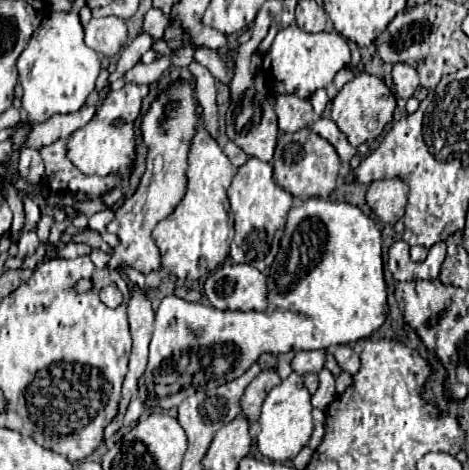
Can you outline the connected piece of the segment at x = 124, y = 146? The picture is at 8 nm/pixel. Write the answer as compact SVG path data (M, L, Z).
M124 85L118 91L110 91L102 105L96 109L96 115L80 129L76 129L68 137L66 157L84 173L84 175L118 175L120 179L128 179L130 171L136 163L136 147L134 147L134 123L140 115L142 99L148 93L148 87L142 85Z

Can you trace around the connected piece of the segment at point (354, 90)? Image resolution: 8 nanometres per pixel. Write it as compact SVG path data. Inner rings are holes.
M358 71L354 75L354 79L348 81L338 91L338 95L332 99L332 119L338 125L338 129L348 137L352 147L358 147L362 143L374 141L384 131L388 121L392 121L394 109L396 109L394 93L386 87L386 83L380 77L370 75L366 71ZM370 121L374 121L374 125L376 125L376 127L372 127L372 131L368 129Z

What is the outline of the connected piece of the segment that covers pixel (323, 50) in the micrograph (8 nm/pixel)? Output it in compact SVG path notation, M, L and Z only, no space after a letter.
M296 25L280 29L270 51L266 53L266 75L270 79L270 87L280 93L298 93L300 97L310 97L316 89L332 83L334 75L348 65L350 49L346 39L336 31L322 33L306 33Z

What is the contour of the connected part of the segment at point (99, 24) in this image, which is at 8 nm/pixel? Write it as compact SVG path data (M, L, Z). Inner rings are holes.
M92 17L86 25L86 45L106 57L114 57L126 39L126 23L118 17Z

